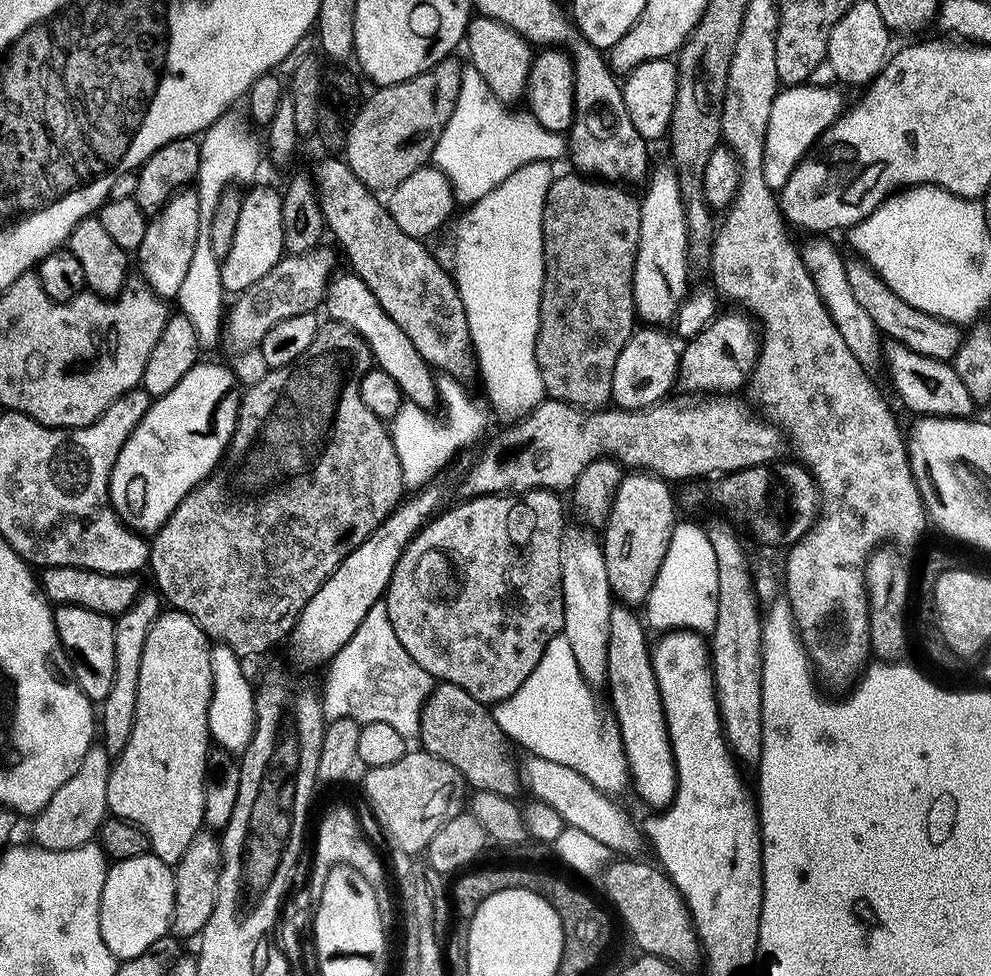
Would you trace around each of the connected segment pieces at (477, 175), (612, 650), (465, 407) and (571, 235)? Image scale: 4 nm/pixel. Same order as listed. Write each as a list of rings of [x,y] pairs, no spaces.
[[[475,70],[463,73],[457,106],[437,138],[431,157],[431,163],[443,172],[461,205],[472,205],[489,194],[523,164],[556,162],[560,155],[565,155],[566,140],[561,133],[546,130],[531,114],[515,116],[504,108],[507,108],[505,101],[499,100],[492,88],[486,86],[482,74]]]
[[[628,606],[613,607],[610,614],[610,638],[606,646],[608,659],[608,678],[606,688],[612,691],[612,712],[616,715],[614,726],[620,732],[620,741],[624,743],[624,759],[628,761],[628,774],[631,787],[652,807],[663,810],[676,796],[676,764],[672,761],[672,744],[668,741],[668,723],[664,717],[662,698],[658,690],[656,675],[652,669],[649,633],[645,625],[635,616]]]
[[[447,374],[441,375],[436,382],[437,395],[444,406],[445,422],[436,422],[432,414],[412,401],[403,401],[399,412],[390,424],[395,453],[402,466],[403,482],[412,492],[427,487],[436,474],[455,456],[456,449],[464,448],[478,441],[490,417],[487,407],[474,400],[459,379]]]
[[[557,175],[546,194],[542,218],[544,281],[534,354],[538,358],[544,391],[551,399],[591,410],[605,407],[611,401],[615,362],[638,324],[632,279],[638,254],[640,200],[619,183],[575,175]]]

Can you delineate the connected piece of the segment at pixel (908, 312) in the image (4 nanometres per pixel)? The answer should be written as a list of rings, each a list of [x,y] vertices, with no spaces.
[[[863,258],[849,259],[846,263],[846,278],[850,281],[850,290],[854,294],[854,302],[859,311],[868,315],[868,320],[880,332],[888,335],[889,341],[906,346],[912,352],[922,354],[926,358],[951,361],[960,349],[962,328],[959,324],[949,324],[938,316],[931,316],[914,306],[907,304],[886,281],[873,272]]]

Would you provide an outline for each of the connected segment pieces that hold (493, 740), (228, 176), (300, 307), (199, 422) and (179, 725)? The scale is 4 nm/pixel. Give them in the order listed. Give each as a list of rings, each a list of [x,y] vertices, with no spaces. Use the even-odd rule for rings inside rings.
[[[440,682],[433,687],[420,711],[418,743],[423,751],[450,762],[473,789],[512,798],[522,788],[522,776],[518,764],[512,761],[508,737],[498,726],[489,705],[466,694],[462,686]]]
[[[225,114],[215,120],[211,126],[203,133],[200,140],[200,169],[194,181],[194,189],[200,198],[201,225],[198,226],[198,238],[194,247],[194,259],[190,261],[190,266],[186,270],[186,279],[182,281],[182,290],[174,297],[175,303],[180,303],[179,311],[194,325],[194,334],[198,338],[201,349],[208,350],[215,346],[216,342],[222,338],[222,319],[226,310],[226,293],[222,286],[220,277],[220,261],[217,260],[214,250],[210,250],[210,224],[214,218],[214,210],[222,198],[222,194],[229,191],[230,186],[236,183],[247,185],[252,175],[256,172],[256,140],[252,137],[250,124],[243,115],[232,116]]]
[[[326,244],[317,245],[302,256],[285,254],[273,266],[270,274],[258,278],[254,286],[239,293],[226,312],[226,340],[228,338],[233,344],[232,348],[259,348],[270,326],[278,326],[278,322],[294,318],[294,314],[315,313],[316,307],[325,303],[329,283],[337,271],[336,256],[338,260],[337,251],[326,247]]]
[[[197,362],[170,394],[153,399],[142,422],[112,467],[108,497],[133,532],[155,534],[186,498],[216,469],[236,429],[242,385],[227,363]]]
[[[175,610],[161,611],[146,634],[146,646],[142,646],[142,670],[138,670],[138,702],[136,703],[134,730],[130,734],[130,742],[126,742],[126,750],[122,750],[118,759],[113,763],[110,782],[106,786],[106,802],[109,813],[117,820],[126,820],[130,824],[135,824],[137,828],[142,828],[148,839],[151,855],[157,856],[162,862],[173,866],[179,862],[182,854],[186,854],[186,846],[190,846],[190,838],[194,838],[194,834],[201,831],[204,823],[204,777],[208,774],[210,763],[210,756],[208,757],[208,748],[210,749],[208,711],[212,697],[211,657],[212,649],[208,635],[200,629],[198,622],[194,622],[194,618]]]

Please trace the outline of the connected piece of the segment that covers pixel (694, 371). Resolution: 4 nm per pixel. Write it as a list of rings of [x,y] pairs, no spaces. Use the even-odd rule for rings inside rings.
[[[740,310],[732,311],[736,312],[721,311],[708,325],[699,329],[693,335],[696,337],[685,348],[683,346],[679,353],[678,384],[680,388],[684,387],[688,394],[736,394],[739,393],[738,390],[743,384],[745,387],[749,383],[760,353],[760,336],[751,315]]]

